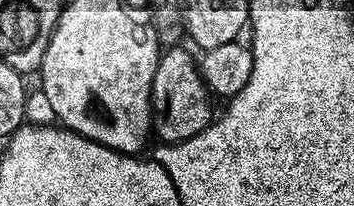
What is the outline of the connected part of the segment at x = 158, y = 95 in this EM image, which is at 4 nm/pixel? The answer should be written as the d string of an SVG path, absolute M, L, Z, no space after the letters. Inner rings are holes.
M183 46L168 47L159 58L157 70L154 71L151 83L151 127L156 137L165 144L176 144L185 138L193 138L193 134L201 134L201 130L209 127L213 119L211 113L213 93L198 71L196 57L192 57Z

